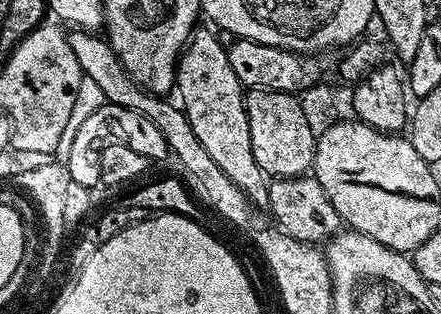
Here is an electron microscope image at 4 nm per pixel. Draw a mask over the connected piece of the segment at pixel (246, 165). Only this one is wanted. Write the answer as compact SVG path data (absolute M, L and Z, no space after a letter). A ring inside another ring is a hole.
M198 28L193 36L189 38L177 63L177 79L175 82L175 93L183 106L187 119L199 138L199 143L207 150L207 155L215 159L215 164L222 169L223 175L231 179L245 194L249 196L254 206L265 207L269 203L269 181L267 175L255 163L255 155L251 151L251 127L247 119L247 107L245 106L246 90L241 81L231 68L228 48L216 37L216 32L208 33L207 30Z

